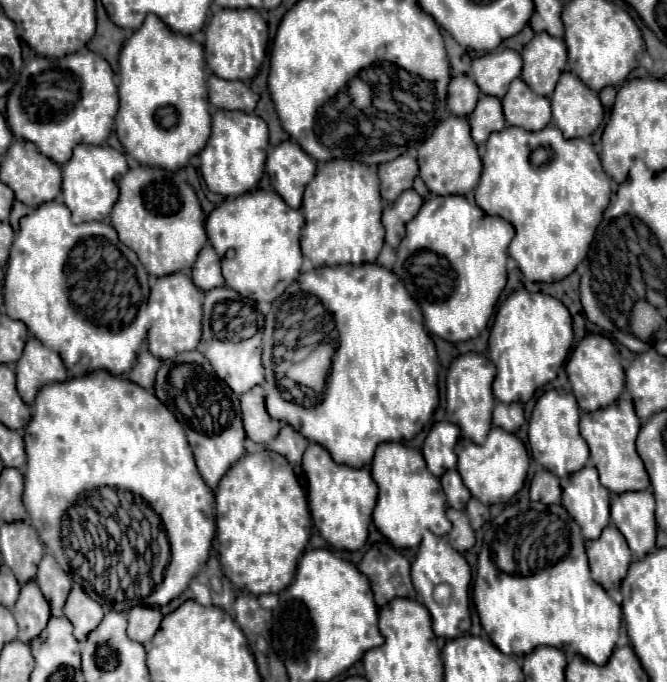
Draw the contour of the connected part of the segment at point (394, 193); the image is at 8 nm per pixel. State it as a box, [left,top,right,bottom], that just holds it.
[378,155,418,201]

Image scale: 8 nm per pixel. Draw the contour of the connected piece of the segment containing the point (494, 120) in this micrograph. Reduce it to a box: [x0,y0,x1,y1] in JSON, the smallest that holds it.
[468,95,506,145]

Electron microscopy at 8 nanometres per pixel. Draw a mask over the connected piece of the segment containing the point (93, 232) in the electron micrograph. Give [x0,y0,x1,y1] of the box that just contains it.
[4,201,148,377]

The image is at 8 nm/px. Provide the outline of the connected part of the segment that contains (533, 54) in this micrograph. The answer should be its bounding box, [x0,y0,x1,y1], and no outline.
[522,33,566,97]

